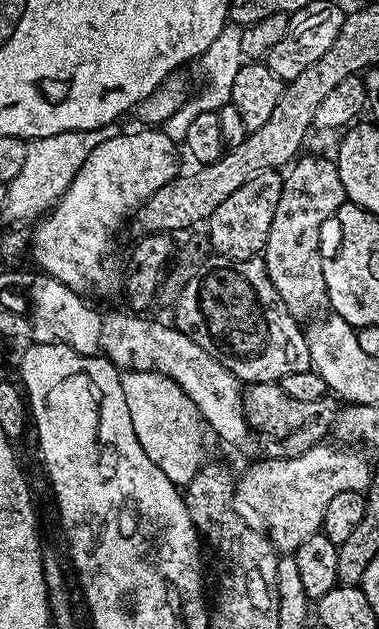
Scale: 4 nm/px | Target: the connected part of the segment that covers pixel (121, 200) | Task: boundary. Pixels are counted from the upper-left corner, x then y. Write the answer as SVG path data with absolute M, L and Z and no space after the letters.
M162 129L138 130L142 131L134 131L131 135L111 134L108 141L96 145L96 149L88 153L84 165L80 165L72 185L62 194L58 206L35 226L39 227L32 231L32 254L45 274L71 285L98 283L100 290L109 289L114 270L118 267L118 259L114 256L114 234L121 229L122 218L137 212L158 189L168 185L168 181L178 178L180 174L179 144L168 138Z

